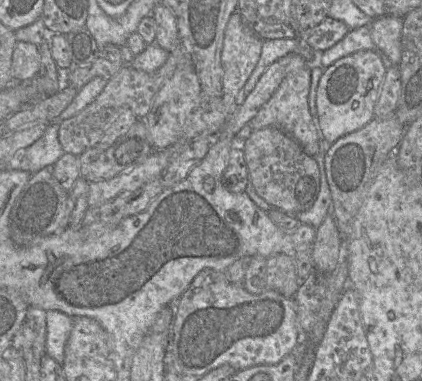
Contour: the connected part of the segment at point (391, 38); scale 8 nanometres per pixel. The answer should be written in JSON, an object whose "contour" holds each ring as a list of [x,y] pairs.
{"contour":[[[382,16],[370,23],[371,37],[380,55],[399,66],[402,57],[401,36],[404,18]]]}

